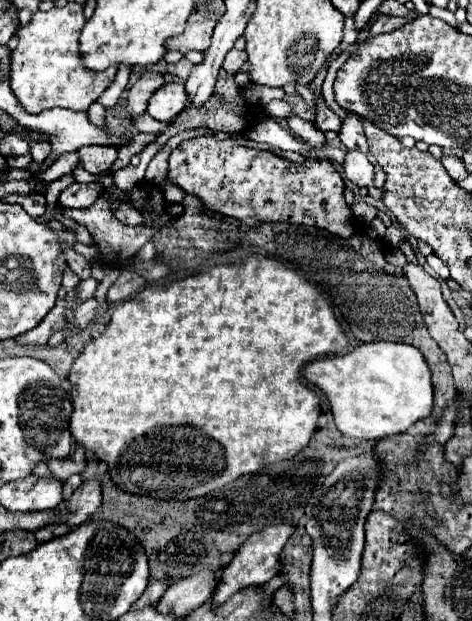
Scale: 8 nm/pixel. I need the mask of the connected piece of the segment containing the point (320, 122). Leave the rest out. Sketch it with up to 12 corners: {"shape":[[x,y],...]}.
{"shape":[[316,98],[314,128],[320,132],[338,132],[340,120],[326,106]]}

